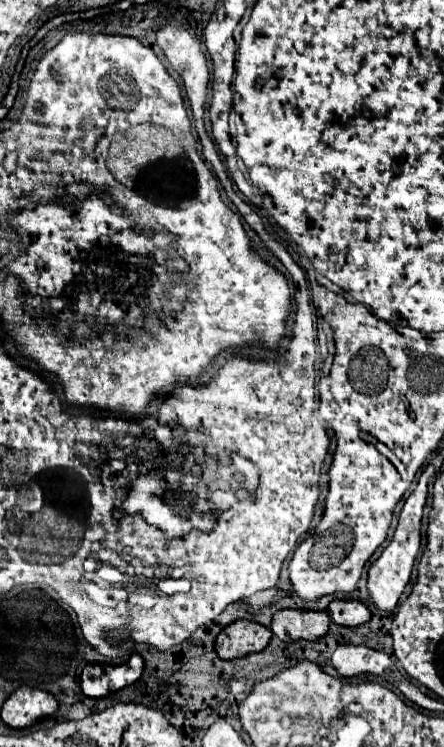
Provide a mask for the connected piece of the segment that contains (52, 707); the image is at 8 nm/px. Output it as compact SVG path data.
M19 687L1 709L1 719L11 729L25 729L31 727L57 711L59 703L55 697L41 689Z

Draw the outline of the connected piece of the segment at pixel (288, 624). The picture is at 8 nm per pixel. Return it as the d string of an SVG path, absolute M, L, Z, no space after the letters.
M283 609L273 615L271 631L285 643L305 639L305 641L319 641L329 629L329 615L327 611L293 611Z

